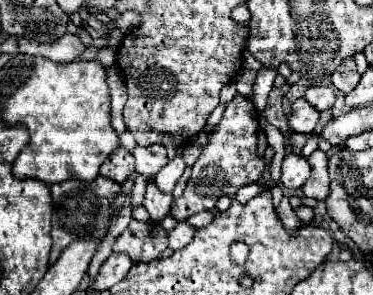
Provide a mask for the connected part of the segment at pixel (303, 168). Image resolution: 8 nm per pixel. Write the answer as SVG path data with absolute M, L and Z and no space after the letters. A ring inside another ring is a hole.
M288 154L282 162L282 184L286 188L302 188L304 182L310 178L310 164L300 154Z

